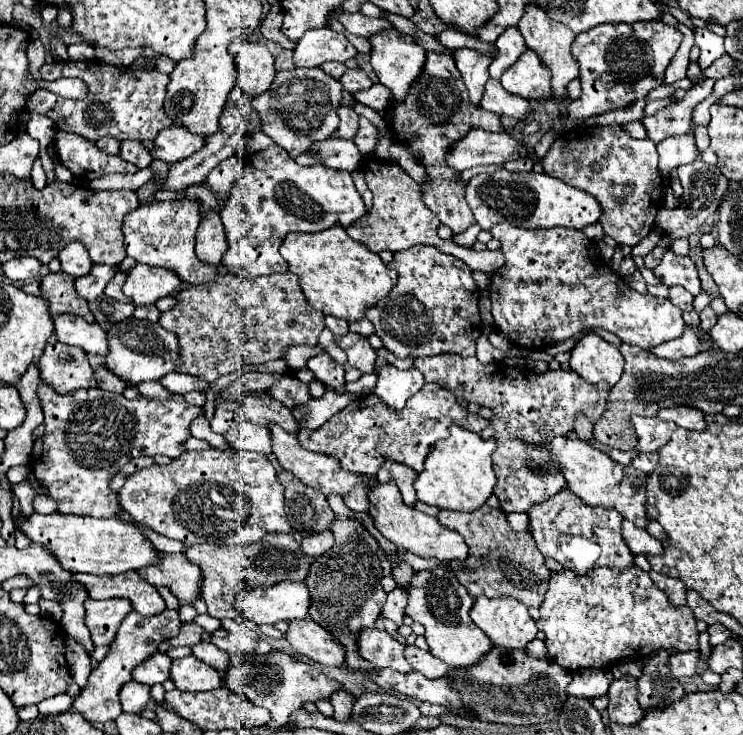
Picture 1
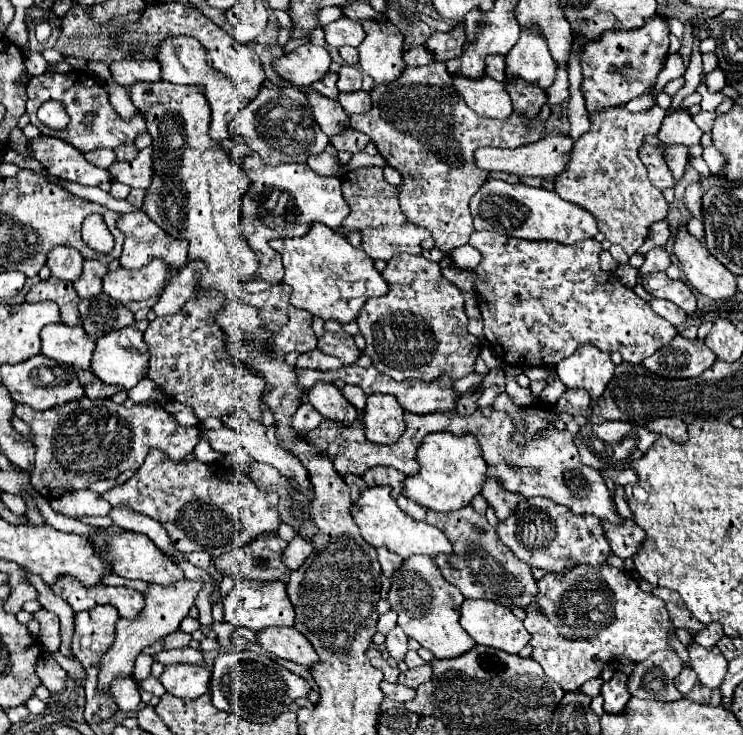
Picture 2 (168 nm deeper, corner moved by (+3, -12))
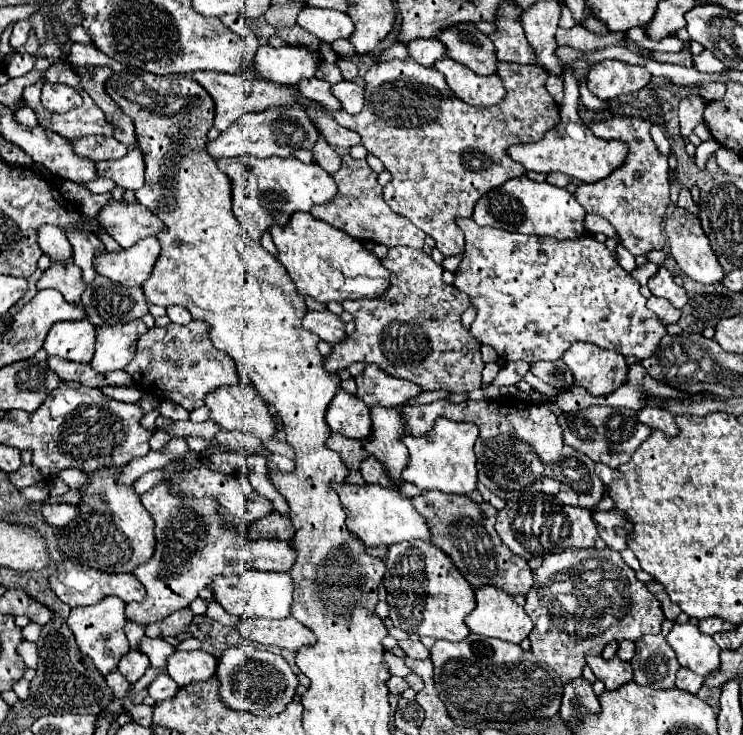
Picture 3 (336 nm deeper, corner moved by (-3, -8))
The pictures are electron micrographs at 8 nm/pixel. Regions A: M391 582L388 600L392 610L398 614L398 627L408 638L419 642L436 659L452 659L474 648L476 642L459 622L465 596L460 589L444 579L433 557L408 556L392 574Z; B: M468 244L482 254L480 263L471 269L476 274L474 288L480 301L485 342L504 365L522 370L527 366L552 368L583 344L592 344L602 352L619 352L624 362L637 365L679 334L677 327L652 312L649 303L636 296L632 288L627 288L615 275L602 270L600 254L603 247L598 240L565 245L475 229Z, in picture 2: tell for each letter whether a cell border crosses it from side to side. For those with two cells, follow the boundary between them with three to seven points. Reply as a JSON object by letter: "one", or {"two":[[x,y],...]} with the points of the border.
{"A":"one","B":"one"}

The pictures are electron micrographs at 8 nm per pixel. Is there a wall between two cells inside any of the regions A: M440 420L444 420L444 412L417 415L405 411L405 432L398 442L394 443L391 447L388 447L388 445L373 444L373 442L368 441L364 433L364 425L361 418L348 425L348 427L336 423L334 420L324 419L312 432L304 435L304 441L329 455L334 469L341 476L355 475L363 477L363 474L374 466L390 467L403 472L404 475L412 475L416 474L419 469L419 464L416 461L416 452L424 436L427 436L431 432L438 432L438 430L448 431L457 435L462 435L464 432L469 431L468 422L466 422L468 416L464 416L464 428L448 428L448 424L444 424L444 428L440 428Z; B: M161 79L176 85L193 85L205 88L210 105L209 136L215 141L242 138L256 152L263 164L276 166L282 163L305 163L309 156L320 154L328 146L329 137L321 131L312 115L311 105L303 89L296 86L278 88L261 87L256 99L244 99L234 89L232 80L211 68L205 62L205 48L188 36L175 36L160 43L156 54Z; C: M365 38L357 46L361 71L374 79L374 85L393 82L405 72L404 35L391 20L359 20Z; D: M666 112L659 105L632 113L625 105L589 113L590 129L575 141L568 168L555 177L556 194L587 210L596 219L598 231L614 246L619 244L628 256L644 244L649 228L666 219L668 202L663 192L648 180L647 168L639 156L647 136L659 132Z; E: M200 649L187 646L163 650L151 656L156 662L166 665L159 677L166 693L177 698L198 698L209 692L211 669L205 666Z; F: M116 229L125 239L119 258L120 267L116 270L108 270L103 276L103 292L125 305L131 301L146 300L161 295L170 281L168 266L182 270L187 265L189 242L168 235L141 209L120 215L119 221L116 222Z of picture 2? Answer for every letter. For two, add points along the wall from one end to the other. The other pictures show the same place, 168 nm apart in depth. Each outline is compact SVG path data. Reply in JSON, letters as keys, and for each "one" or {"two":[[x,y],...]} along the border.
{"A":"one","B":{"two":[[251,101],[242,107],[229,122],[227,129],[231,138]]},"C":"one","D":"one","E":{"two":[[166,665],[176,662],[204,665]]},"F":{"two":[[168,265],[160,258],[152,258],[141,267],[120,267]]}}

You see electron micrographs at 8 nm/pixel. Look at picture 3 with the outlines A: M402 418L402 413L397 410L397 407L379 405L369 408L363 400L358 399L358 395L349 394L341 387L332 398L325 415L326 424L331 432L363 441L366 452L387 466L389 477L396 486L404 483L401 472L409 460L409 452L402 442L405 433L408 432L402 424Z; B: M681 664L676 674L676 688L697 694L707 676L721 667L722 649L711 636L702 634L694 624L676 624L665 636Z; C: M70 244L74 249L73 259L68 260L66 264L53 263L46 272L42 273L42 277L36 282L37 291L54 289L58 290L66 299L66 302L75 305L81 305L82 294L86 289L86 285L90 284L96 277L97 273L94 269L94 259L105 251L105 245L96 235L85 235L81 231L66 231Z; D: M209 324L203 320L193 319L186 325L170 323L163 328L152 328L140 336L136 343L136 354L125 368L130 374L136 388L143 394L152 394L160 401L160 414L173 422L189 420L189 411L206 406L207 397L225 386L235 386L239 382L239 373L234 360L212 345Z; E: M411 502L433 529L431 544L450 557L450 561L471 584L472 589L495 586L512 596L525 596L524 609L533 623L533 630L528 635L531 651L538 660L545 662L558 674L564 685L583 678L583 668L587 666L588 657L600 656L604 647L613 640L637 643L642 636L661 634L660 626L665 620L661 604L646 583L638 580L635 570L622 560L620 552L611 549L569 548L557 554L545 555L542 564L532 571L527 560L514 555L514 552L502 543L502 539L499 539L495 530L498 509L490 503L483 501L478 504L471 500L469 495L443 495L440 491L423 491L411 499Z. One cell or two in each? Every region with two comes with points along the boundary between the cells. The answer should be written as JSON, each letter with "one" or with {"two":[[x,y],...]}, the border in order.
{"A":{"two":[[370,408],[370,430],[363,441]]},"B":{"two":[[681,667],[687,667],[705,678]]},"C":{"two":[[73,259],[73,262],[80,269],[81,277],[86,284]]},"D":{"two":[[160,402],[164,399],[170,399],[182,405],[188,411]]},"E":{"two":[[533,571],[533,581],[525,597]]}}

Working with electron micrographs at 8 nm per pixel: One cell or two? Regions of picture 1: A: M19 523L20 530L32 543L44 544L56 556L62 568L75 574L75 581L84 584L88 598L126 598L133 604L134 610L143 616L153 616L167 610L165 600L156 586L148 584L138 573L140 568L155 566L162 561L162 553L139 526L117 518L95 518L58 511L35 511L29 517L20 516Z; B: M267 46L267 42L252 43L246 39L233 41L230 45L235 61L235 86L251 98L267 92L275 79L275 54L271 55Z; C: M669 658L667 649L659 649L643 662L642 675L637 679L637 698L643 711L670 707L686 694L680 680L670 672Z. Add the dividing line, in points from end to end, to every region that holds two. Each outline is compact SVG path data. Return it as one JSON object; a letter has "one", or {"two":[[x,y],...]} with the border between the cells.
{"A":{"two":[[137,571],[130,569],[120,571],[117,574],[96,575],[86,572],[75,574]]},"B":"one","C":"one"}

